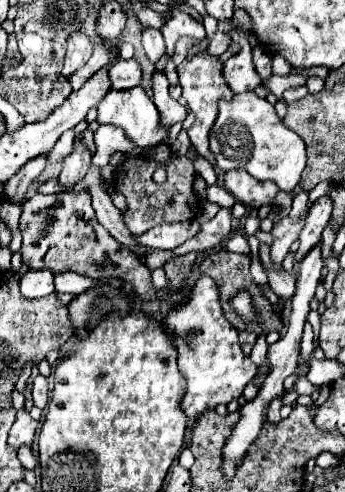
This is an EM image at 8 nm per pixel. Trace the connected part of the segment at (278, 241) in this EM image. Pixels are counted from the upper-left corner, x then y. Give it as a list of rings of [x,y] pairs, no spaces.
[[[285,216],[279,224],[273,226],[273,244],[271,244],[271,260],[275,264],[281,264],[291,248],[291,244],[297,240],[301,228],[303,228],[305,220],[293,222],[289,216]]]

